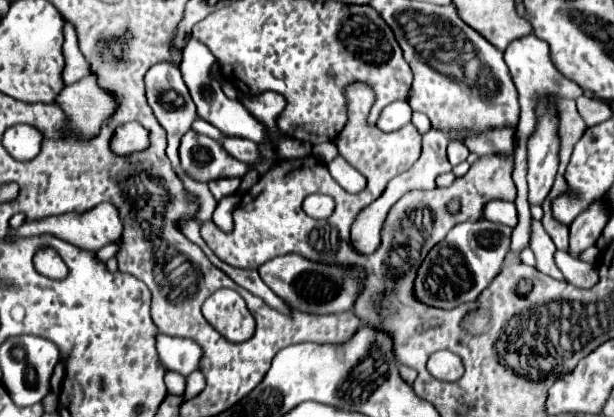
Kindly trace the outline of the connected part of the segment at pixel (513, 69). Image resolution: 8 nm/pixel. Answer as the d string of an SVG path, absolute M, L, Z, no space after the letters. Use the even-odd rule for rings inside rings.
M528 35L528 37L522 37L522 39L516 39L512 41L512 45L508 45L508 49L504 51L504 61L510 69L510 75L512 75L512 81L518 89L518 95L520 95L520 123L518 123L518 131L516 131L516 137L514 137L514 173L512 173L512 179L514 179L514 185L518 189L518 197L516 197L516 207L518 207L518 224L514 227L511 236L511 251L514 251L514 255L518 255L524 247L528 247L528 239L530 239L530 226L532 223L532 215L530 215L530 209L528 209L528 187L526 187L526 169L528 169L528 137L532 135L532 129L536 129L534 125L534 107L538 103L538 99L542 97L568 97L568 99L578 99L582 95L582 89L566 79L558 69L556 65L552 65L552 59L550 59L550 49L548 49L548 43L540 41L536 35Z

